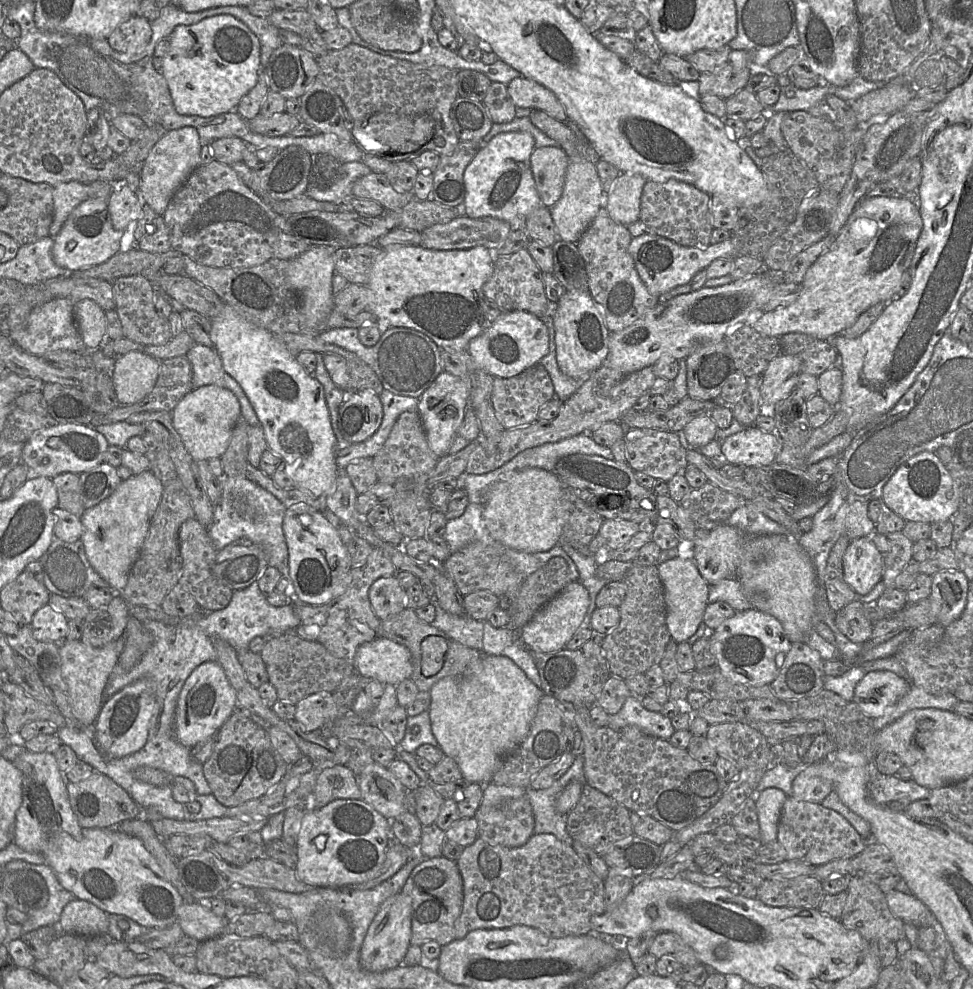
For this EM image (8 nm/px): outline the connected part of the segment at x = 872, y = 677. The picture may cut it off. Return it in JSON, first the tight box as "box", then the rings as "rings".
{"box":[853,671,911,720],"rings":[[[870,671],[854,690],[853,702],[873,720],[882,717],[910,690],[911,683],[891,671]]]}

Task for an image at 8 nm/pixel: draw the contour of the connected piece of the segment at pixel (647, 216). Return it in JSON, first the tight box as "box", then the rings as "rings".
{"box":[639,179,714,248],"rings":[[[670,179],[659,183],[647,180],[641,195],[639,220],[645,225],[646,234],[667,238],[679,245],[707,248],[714,229],[709,209],[710,195],[682,181]]]}

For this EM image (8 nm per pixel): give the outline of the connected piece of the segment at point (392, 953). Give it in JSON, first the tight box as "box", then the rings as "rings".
{"box":[359,892,411,972],"rings":[[[401,892],[382,903],[368,928],[360,949],[359,962],[364,970],[381,972],[401,965],[409,946],[411,946],[411,914],[411,898]]]}

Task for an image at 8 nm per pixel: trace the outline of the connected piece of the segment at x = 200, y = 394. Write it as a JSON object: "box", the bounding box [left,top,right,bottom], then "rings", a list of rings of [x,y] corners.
{"box":[170,385,241,462],"rings":[[[217,385],[202,386],[190,391],[170,413],[175,430],[195,462],[221,458],[228,447],[232,430],[241,417],[236,396]]]}

